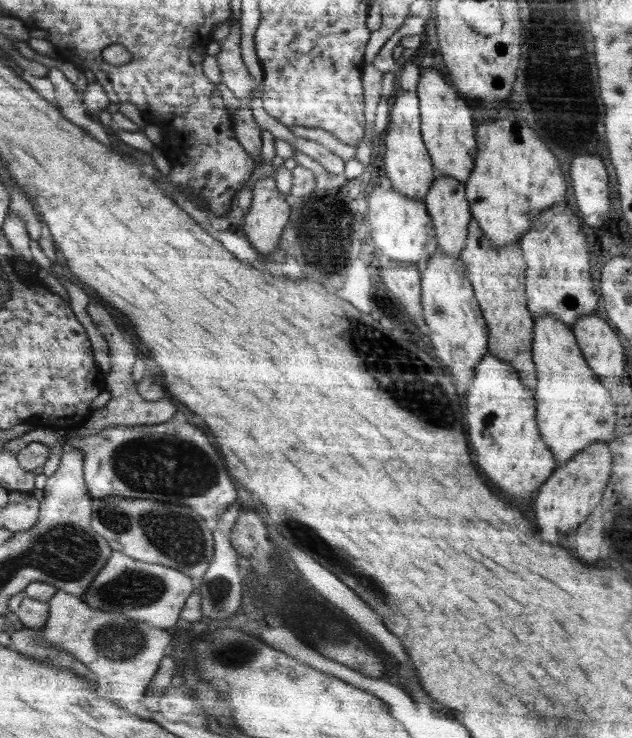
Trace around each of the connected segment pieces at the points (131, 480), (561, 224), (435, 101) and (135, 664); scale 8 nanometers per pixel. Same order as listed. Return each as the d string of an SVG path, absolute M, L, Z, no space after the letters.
M178 416L162 424L106 427L87 435L78 429L75 434L71 431L65 444L85 454L83 477L92 499L116 495L178 502L212 524L237 496L224 462L202 434Z
M566 201L540 213L519 240L519 245L527 264L525 291L534 322L538 317L554 316L572 328L580 317L596 312L600 295L590 275L586 236Z
M426 67L419 75L416 93L419 96L421 134L433 168L437 175L452 177L465 184L477 158L476 135L472 124L475 113L466 105L458 89L447 84L435 67Z
M57 590L48 601L49 618L40 639L50 643L54 649L67 650L87 666L95 677L98 696L115 702L126 713L150 720L152 716L141 699L171 642L171 631L152 628L144 622L129 621L124 614L92 610L82 598L64 591Z

